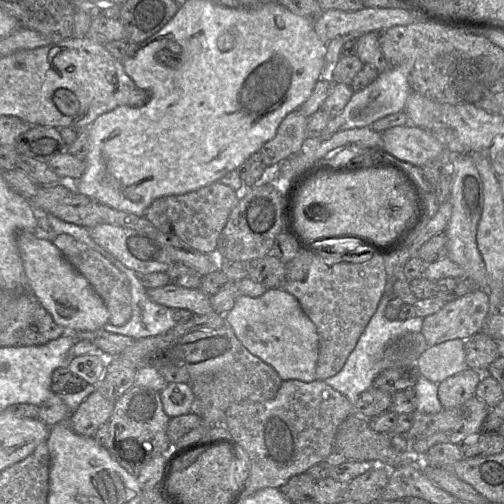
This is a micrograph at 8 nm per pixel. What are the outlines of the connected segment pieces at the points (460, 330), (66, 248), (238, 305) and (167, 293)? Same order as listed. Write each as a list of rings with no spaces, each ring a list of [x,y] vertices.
[[[478,289],[446,303],[437,313],[423,318],[420,333],[428,347],[454,339],[466,340],[484,330],[484,323],[490,315],[489,294]]]
[[[58,234],[51,241],[103,299],[109,310],[109,323],[114,326],[125,325],[132,315],[130,284],[127,276],[99,252],[69,234]]]
[[[271,288],[264,294],[253,298],[239,295],[233,308],[225,315],[225,324],[229,326],[243,346],[254,356],[273,367],[283,381],[298,380],[312,382],[316,380],[316,367],[319,355],[319,339],[315,324],[304,313],[298,300],[280,288]]]
[[[172,283],[159,288],[147,289],[149,298],[170,309],[179,308],[191,311],[194,315],[214,312],[210,297],[201,289],[189,289]]]

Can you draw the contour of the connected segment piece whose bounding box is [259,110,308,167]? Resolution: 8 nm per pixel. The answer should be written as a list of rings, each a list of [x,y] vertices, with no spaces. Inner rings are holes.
[[[299,110],[289,113],[280,123],[276,135],[259,150],[266,167],[278,164],[300,151],[306,140],[307,119]]]

